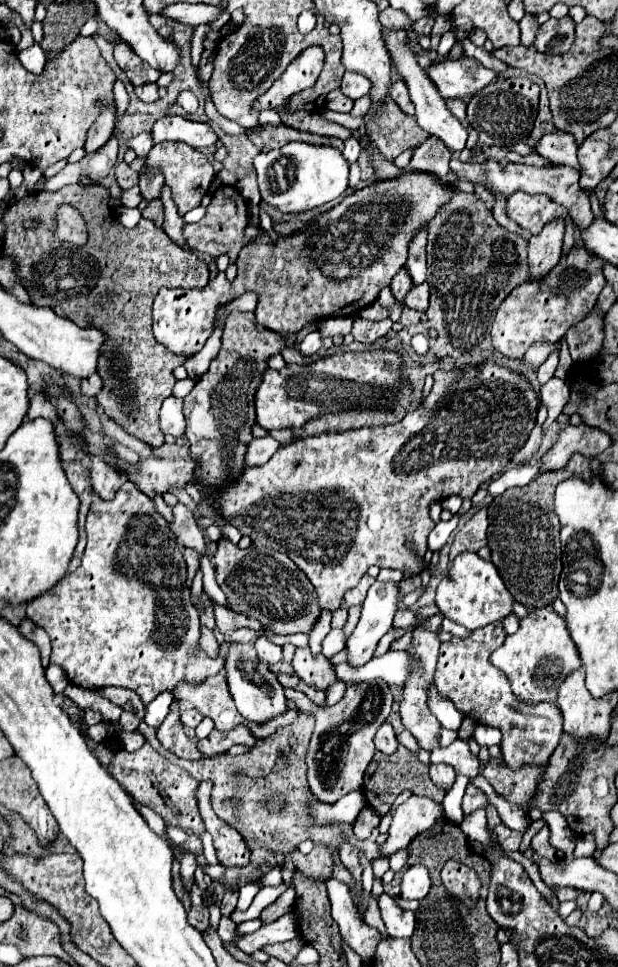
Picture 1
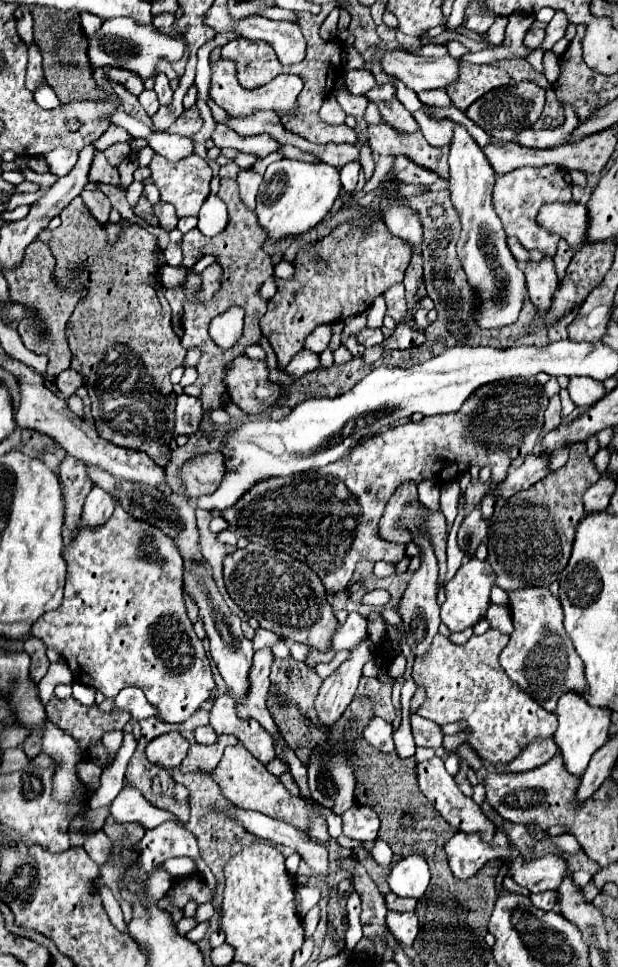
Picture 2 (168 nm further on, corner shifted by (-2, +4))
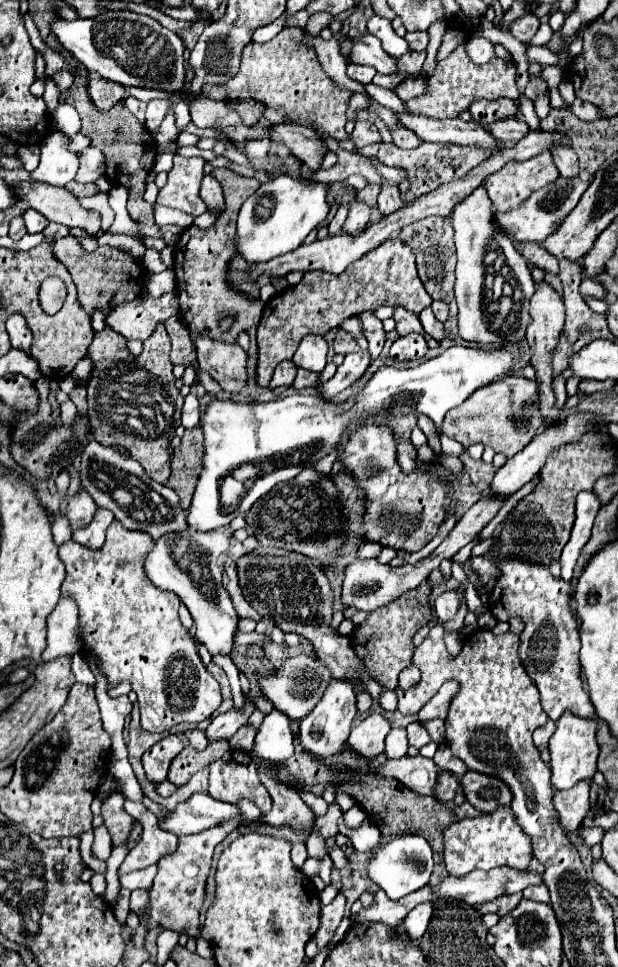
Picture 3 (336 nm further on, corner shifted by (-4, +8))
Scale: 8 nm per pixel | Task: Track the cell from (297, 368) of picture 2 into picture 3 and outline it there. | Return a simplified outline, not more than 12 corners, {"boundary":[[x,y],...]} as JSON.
{"boundary":[[292,360],[278,364],[268,388],[290,386],[296,378]]}

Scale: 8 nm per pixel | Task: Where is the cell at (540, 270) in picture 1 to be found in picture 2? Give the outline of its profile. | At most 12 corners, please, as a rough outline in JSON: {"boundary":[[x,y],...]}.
{"boundary":[[554,258],[526,264],[526,286],[538,310],[550,308],[558,288]]}

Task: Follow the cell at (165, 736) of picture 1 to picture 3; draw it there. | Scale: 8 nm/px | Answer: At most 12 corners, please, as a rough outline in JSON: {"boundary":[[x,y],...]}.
{"boundary":[[170,734],[144,752],[146,778],[166,780],[170,762],[184,742]]}

